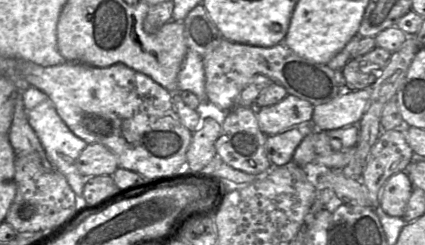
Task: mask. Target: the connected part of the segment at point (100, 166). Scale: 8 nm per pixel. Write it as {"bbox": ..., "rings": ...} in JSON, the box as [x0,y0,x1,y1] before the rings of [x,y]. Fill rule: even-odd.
{"bbox":[77,144,118,177],"rings":[[[102,144],[87,145],[77,159],[77,168],[85,177],[112,176],[118,167],[116,155]]]}

